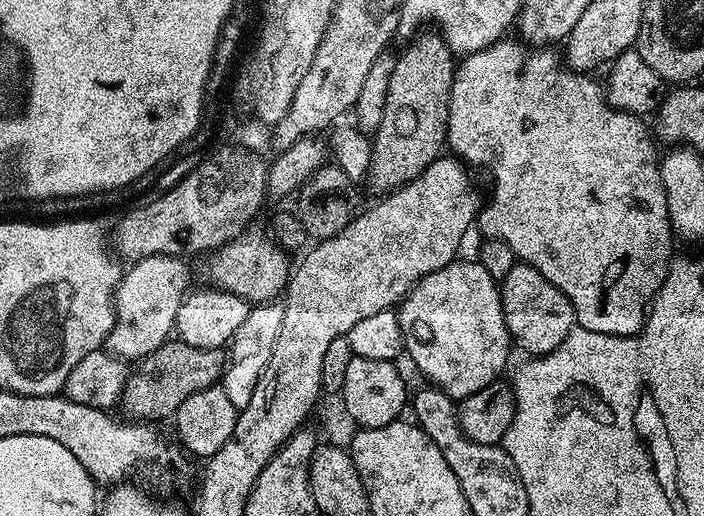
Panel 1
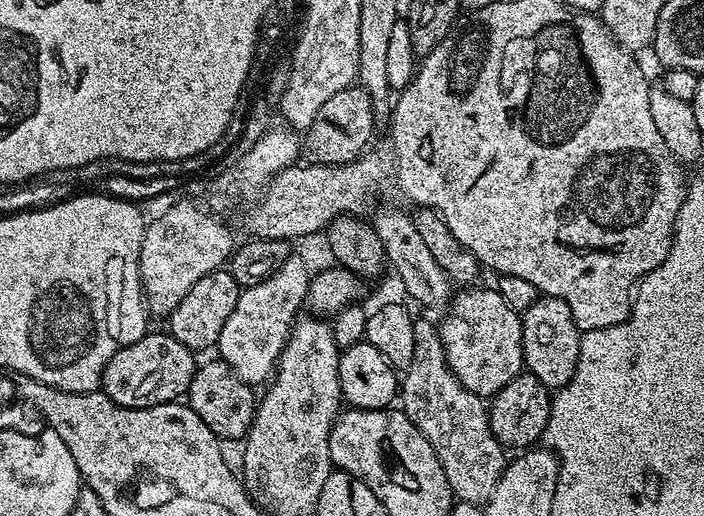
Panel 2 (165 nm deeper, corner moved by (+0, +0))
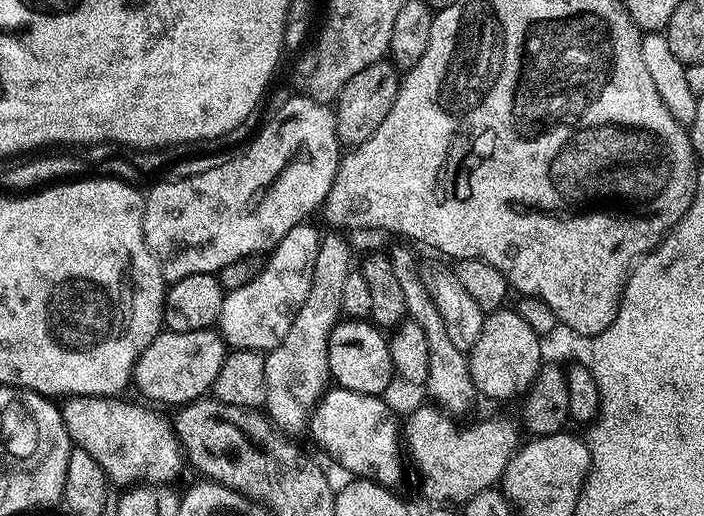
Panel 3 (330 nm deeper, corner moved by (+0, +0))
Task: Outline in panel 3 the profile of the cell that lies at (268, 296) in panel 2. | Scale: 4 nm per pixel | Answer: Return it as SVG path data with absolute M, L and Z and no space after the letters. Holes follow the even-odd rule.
M305 222L289 230L286 238L278 242L278 246L267 253L268 260L257 271L253 279L246 285L225 295L218 321L218 331L224 338L229 349L254 350L255 352L269 353L286 338L286 330L290 330L290 322L294 322L294 314L302 310L302 302L306 302L306 294L310 294L310 282L314 278L314 258L318 258L321 229L318 230L312 222Z

